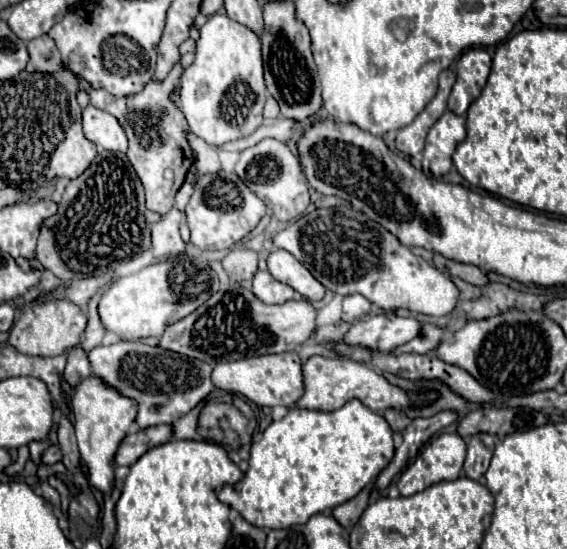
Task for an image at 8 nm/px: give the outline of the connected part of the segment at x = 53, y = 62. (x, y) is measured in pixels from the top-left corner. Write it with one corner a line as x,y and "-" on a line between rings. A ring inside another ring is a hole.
44,35
44,37
36,37
28,41
28,51
30,51
30,61
28,61
26,71
54,73
56,69
62,69
60,51
52,37

